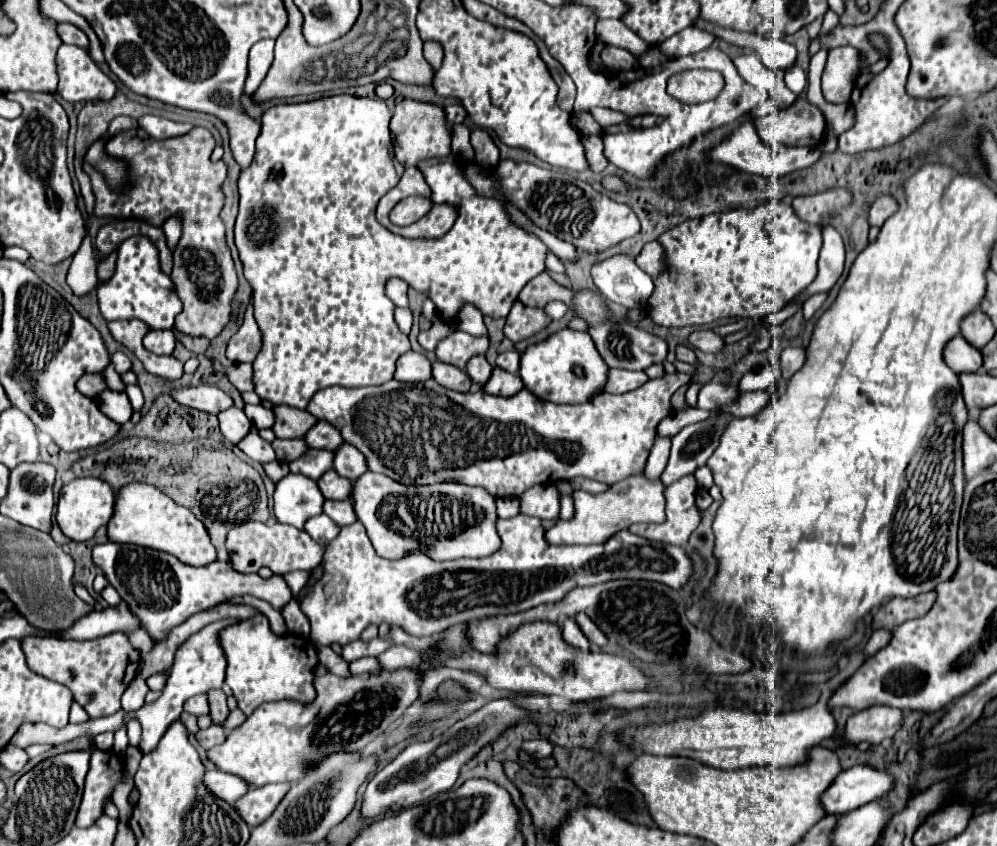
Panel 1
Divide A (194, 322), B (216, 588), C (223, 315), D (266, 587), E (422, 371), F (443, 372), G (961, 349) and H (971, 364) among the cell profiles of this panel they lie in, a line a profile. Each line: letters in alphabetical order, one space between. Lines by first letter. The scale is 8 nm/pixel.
A C
B D
E
F
G H

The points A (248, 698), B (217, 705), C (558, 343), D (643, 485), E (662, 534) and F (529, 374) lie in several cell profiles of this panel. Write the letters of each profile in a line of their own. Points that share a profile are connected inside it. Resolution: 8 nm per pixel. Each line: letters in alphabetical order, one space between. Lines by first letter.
A
B
C F
D
E

